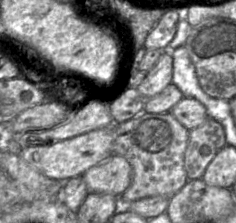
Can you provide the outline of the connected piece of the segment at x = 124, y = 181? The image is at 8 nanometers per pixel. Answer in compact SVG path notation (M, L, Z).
M112 154L105 161L88 169L83 175L88 193L120 197L132 181L132 167L120 155Z

